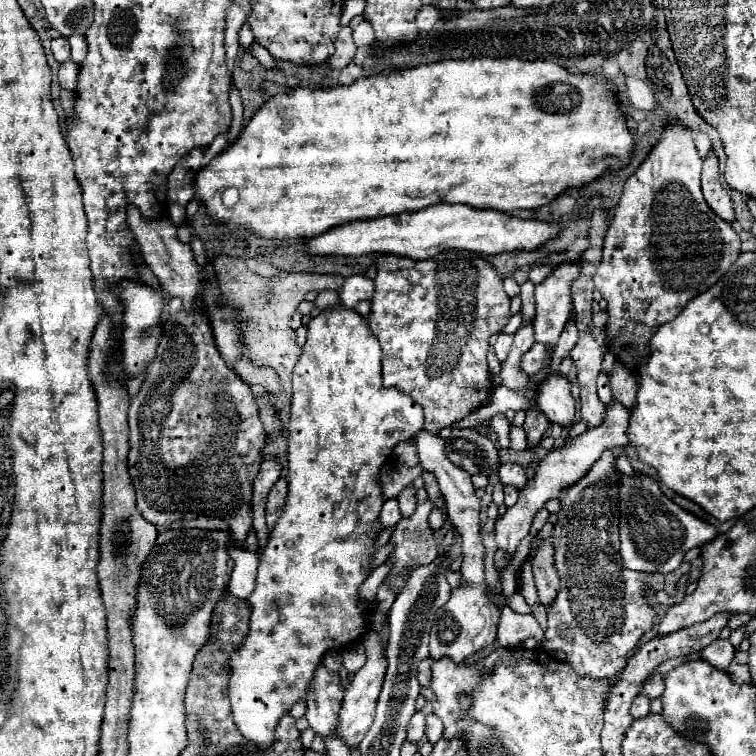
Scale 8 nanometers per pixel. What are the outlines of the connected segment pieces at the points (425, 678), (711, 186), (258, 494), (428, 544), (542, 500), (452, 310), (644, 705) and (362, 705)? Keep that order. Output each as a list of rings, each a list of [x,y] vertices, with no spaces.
[[[423,659],[423,663],[419,663],[419,685],[421,687],[429,687],[431,685],[431,659]]]
[[[709,153],[707,159],[703,159],[703,177],[701,177],[701,189],[705,195],[707,205],[727,223],[735,219],[733,203],[729,197],[729,191],[719,181],[719,163],[715,153]]]
[[[275,457],[263,459],[261,469],[253,481],[253,529],[259,537],[259,549],[263,549],[269,539],[269,531],[265,525],[265,499],[267,499],[269,487],[281,477],[281,471],[283,471],[283,465]]]
[[[425,501],[417,505],[411,517],[405,517],[397,523],[397,529],[391,537],[391,543],[395,545],[395,553],[391,555],[391,559],[395,559],[395,565],[387,575],[387,581],[393,585],[395,591],[403,589],[411,569],[427,565],[439,555],[437,541],[431,541],[433,531],[428,525],[429,513],[431,501]]]
[[[613,401],[613,405],[607,407],[605,411],[607,413],[605,413],[605,421],[603,421],[601,427],[589,429],[583,435],[579,435],[575,439],[569,439],[561,447],[549,451],[541,459],[535,477],[529,479],[527,485],[519,491],[517,503],[513,507],[509,507],[505,511],[505,515],[497,517],[497,521],[495,521],[495,539],[497,539],[497,545],[501,549],[507,549],[509,553],[513,553],[517,549],[517,545],[521,543],[521,539],[529,533],[531,521],[537,515],[537,511],[541,511],[549,499],[559,497],[559,491],[563,491],[563,487],[569,487],[571,483],[579,481],[579,477],[585,475],[587,469],[593,467],[593,463],[603,455],[603,451],[613,449],[613,447],[625,447],[629,443],[629,439],[627,439],[629,411],[617,401]]]
[[[443,251],[423,261],[401,255],[379,255],[375,265],[375,293],[367,323],[383,347],[383,385],[411,395],[425,411],[425,429],[439,433],[443,427],[461,421],[473,409],[485,405],[487,395],[493,391],[487,367],[489,337],[501,333],[511,317],[503,279],[487,259],[463,251]]]
[[[637,695],[631,705],[631,715],[633,719],[639,719],[639,717],[645,717],[649,709],[651,709],[651,699],[647,699],[647,695]]]
[[[367,631],[367,635],[363,637],[363,647],[365,647],[365,653],[367,653],[367,661],[365,665],[355,673],[351,685],[347,687],[345,691],[345,699],[343,699],[343,707],[341,707],[341,721],[339,721],[339,727],[337,727],[337,733],[341,735],[343,741],[347,741],[347,745],[351,749],[355,749],[363,735],[367,733],[367,729],[371,727],[373,723],[373,717],[375,717],[375,705],[377,705],[377,697],[381,693],[381,687],[383,687],[383,675],[387,671],[387,659],[383,655],[385,651],[385,645],[379,637],[379,633],[375,631]]]

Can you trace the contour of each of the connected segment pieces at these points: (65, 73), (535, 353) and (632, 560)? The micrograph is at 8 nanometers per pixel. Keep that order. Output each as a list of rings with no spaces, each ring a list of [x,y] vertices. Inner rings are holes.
[[[71,59],[59,65],[59,85],[61,85],[61,89],[75,89],[77,71],[79,71],[79,67]]]
[[[535,343],[535,345],[523,355],[523,359],[521,359],[521,371],[527,373],[527,375],[533,375],[533,373],[541,371],[541,369],[551,361],[547,355],[549,355],[547,349],[545,349],[543,345]]]
[[[619,473],[619,537],[621,557],[627,569],[667,575],[681,565],[683,555],[689,549],[705,545],[715,535],[717,529],[713,525],[667,499],[653,477],[643,473],[631,477]]]

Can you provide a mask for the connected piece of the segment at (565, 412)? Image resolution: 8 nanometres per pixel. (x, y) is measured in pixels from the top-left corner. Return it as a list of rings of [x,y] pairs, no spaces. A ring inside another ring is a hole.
[[[549,375],[539,387],[539,409],[547,417],[549,423],[557,423],[561,427],[571,427],[575,419],[575,399],[571,397],[571,385],[563,375]]]

